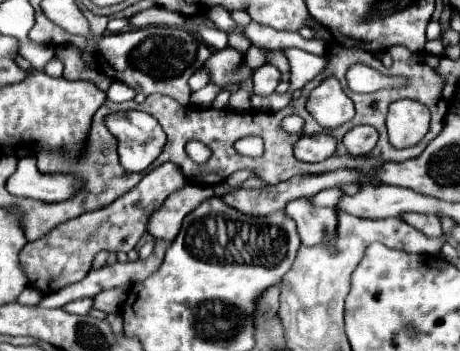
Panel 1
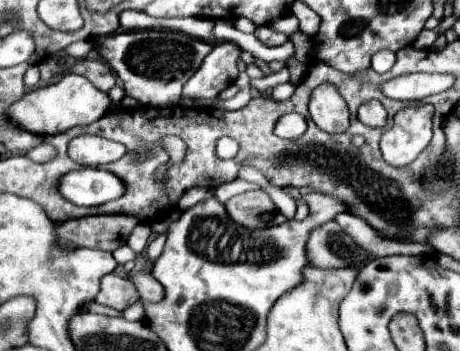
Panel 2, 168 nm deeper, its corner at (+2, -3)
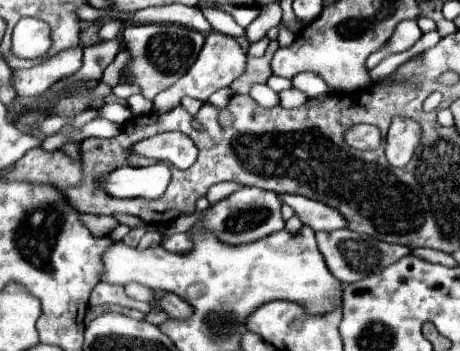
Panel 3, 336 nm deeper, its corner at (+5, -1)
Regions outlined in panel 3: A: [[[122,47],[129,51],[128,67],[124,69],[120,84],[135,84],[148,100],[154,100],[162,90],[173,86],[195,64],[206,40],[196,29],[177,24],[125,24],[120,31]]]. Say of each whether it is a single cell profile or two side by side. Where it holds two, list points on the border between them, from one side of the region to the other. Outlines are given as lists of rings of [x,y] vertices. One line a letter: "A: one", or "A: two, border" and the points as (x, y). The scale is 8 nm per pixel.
A: one

